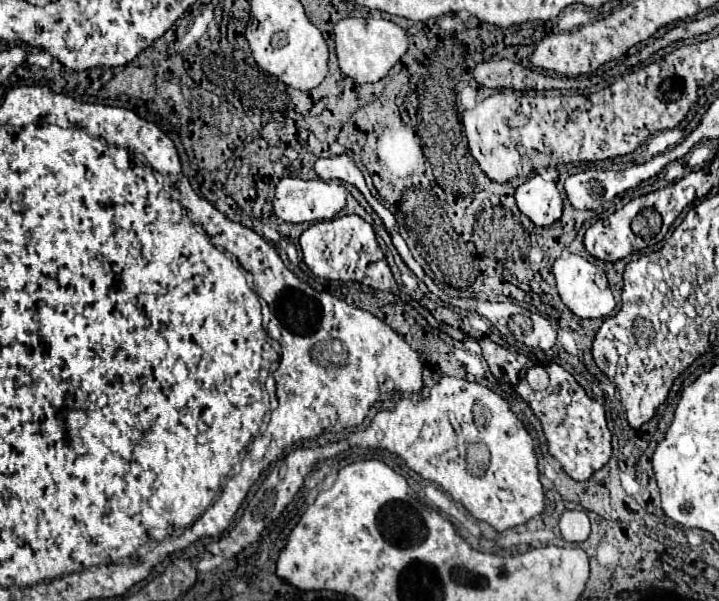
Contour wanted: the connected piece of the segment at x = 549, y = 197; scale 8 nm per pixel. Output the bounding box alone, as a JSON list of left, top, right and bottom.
[514,175,562,227]

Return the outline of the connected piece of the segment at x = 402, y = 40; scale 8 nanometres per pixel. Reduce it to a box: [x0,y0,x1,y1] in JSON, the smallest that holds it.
[334,17,408,83]

